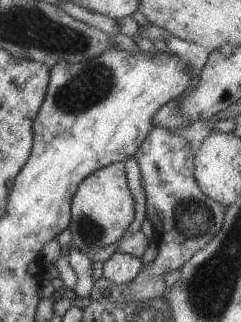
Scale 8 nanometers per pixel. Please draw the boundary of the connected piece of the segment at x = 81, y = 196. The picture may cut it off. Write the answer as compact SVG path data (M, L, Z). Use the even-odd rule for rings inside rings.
M125 162L110 163L88 175L74 193L71 211L68 228L72 243L82 253L87 255L90 251L99 251L115 243L131 225L136 214L134 195L127 186Z

